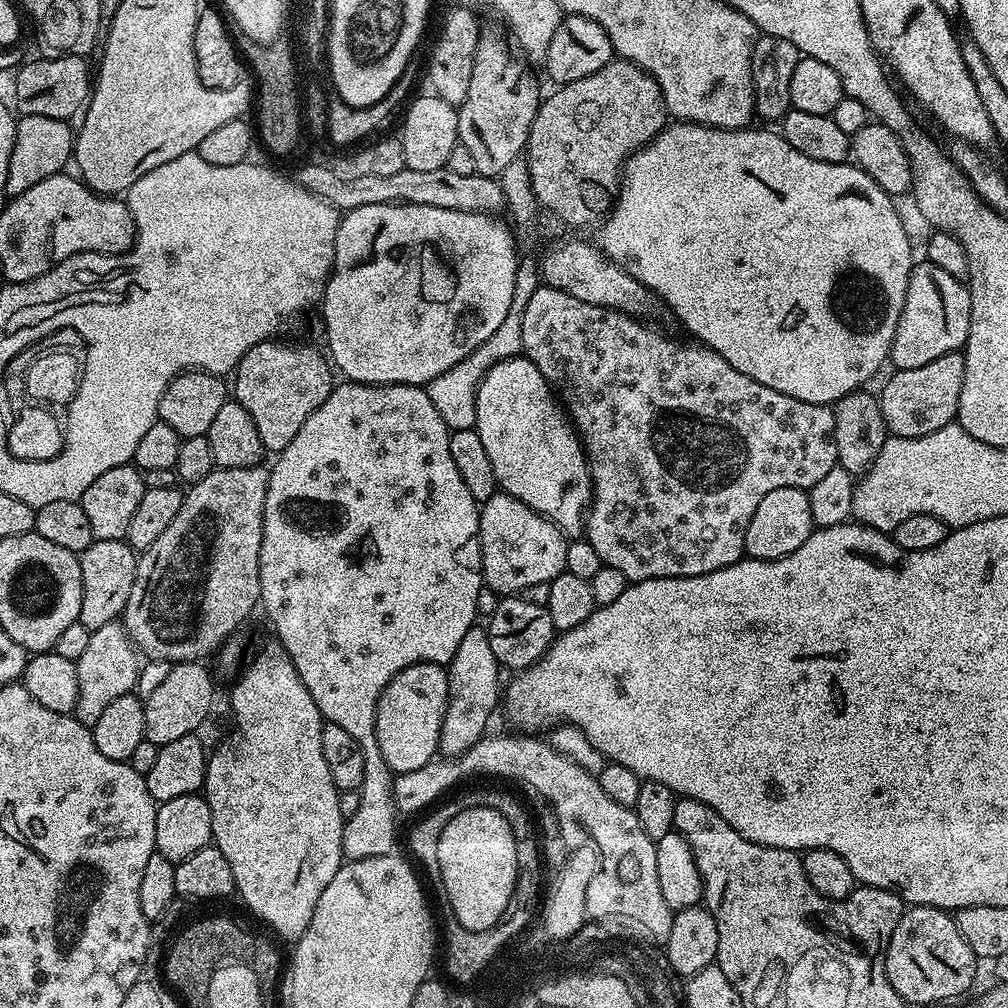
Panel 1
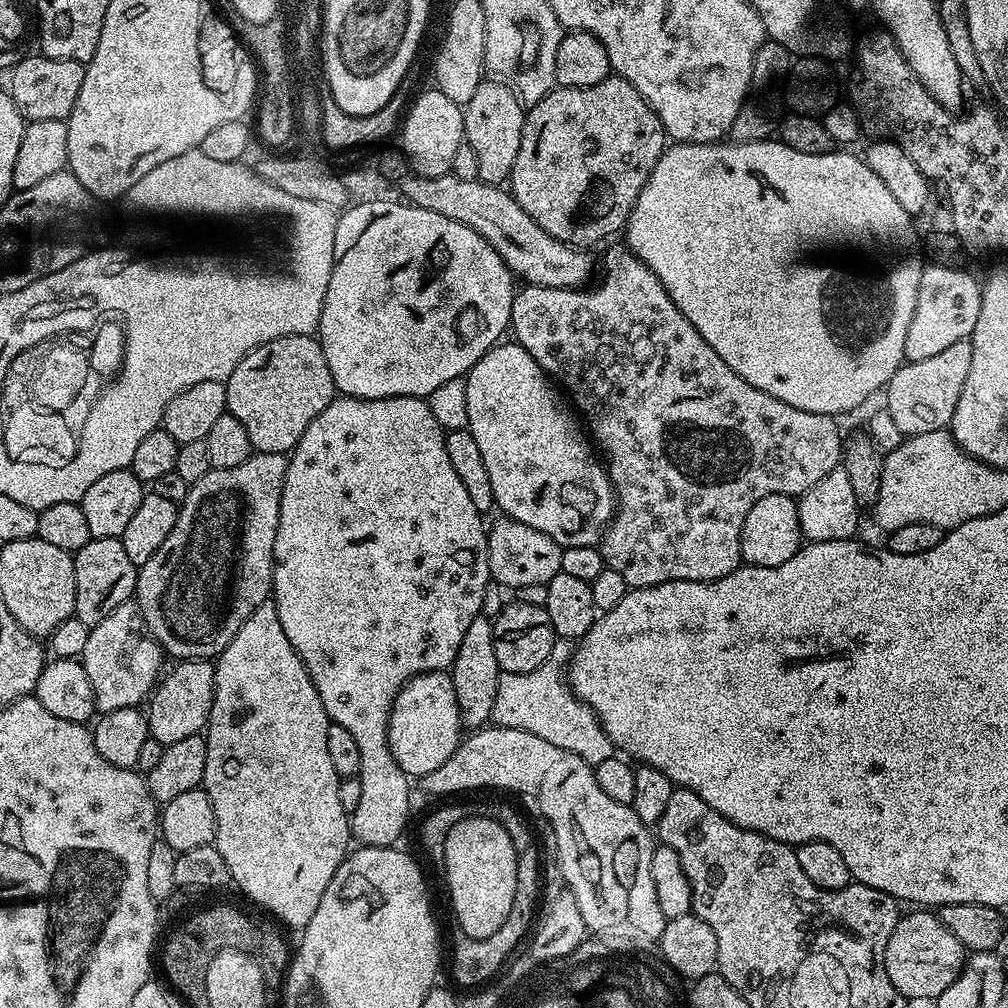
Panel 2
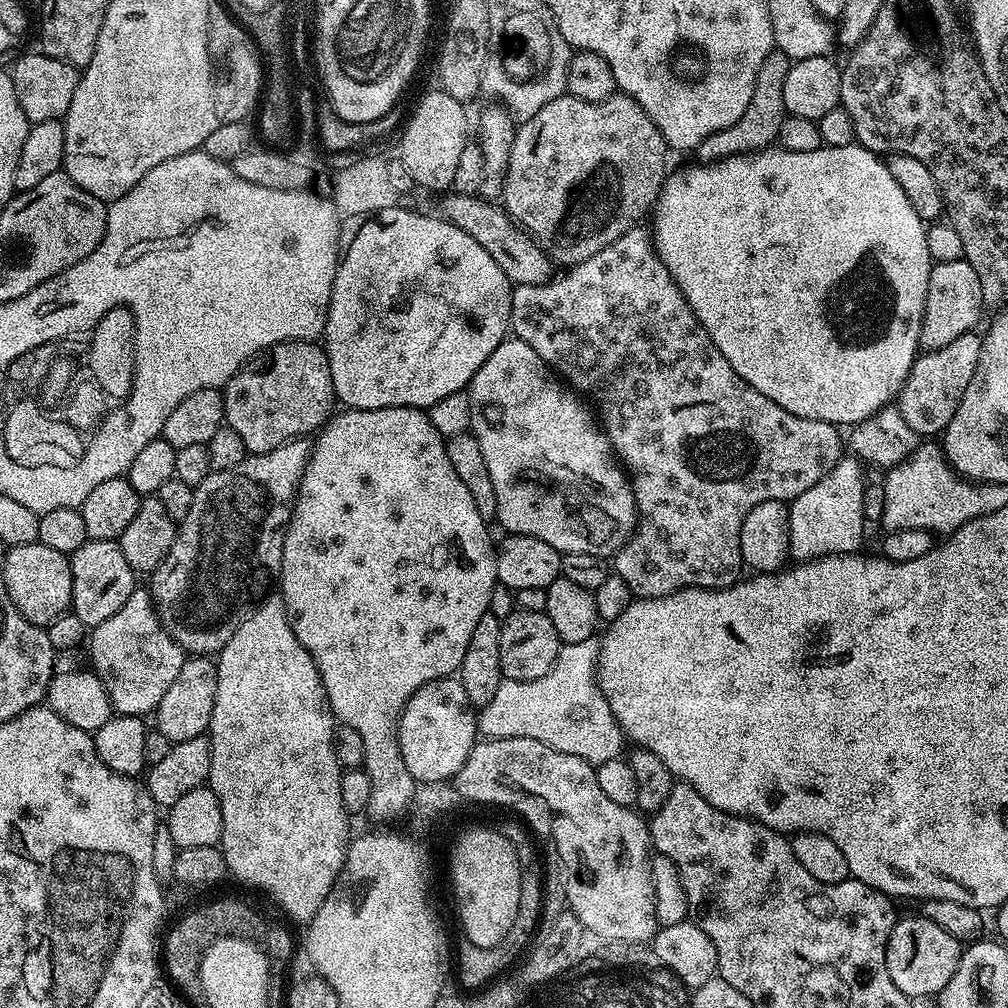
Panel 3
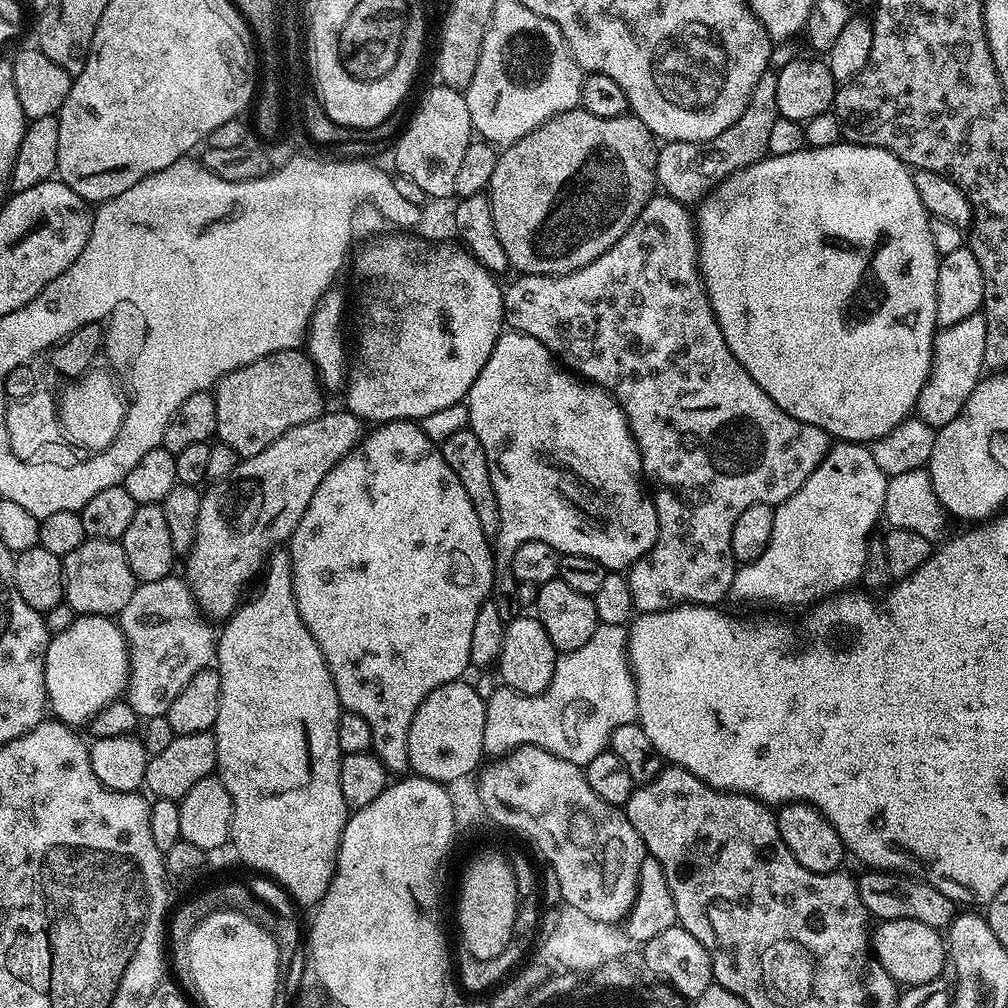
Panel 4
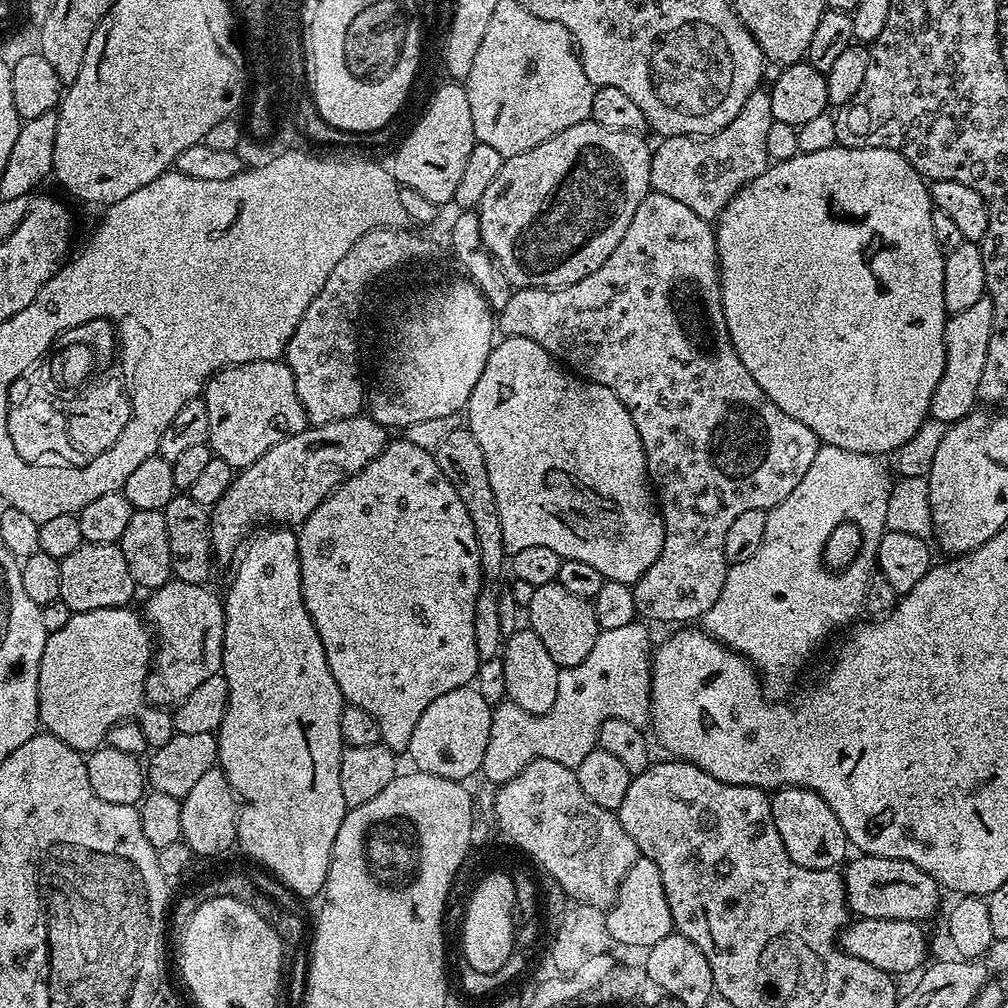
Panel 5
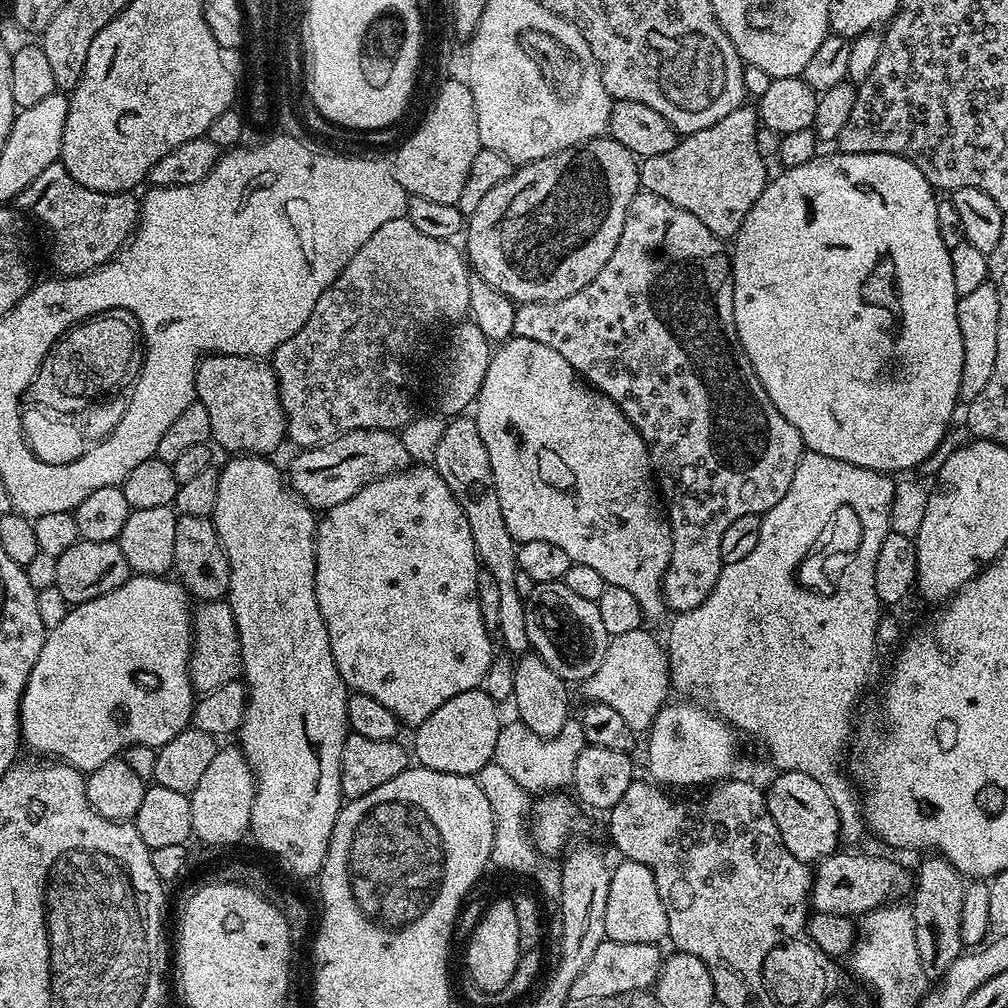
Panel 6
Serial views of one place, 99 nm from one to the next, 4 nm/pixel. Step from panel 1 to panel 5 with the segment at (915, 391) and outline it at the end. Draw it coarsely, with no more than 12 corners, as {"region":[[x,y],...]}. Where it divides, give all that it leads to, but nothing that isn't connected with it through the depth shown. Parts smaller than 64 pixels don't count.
{"region":[[992,299],[944,322],[946,366],[931,419],[957,424],[978,404]]}

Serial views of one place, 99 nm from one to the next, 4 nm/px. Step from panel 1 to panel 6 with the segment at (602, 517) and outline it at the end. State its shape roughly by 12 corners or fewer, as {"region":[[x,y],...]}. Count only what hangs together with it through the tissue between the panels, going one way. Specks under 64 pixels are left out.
{"region":[[636,193],[590,286],[517,307],[646,442],[665,605],[806,451],[734,326],[732,257]]}

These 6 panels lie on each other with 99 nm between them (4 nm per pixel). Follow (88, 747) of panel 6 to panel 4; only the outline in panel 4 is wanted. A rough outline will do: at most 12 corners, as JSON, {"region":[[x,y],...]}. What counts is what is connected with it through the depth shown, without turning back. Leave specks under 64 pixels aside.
{"region":[[77,615],[49,639],[51,715],[87,725],[128,686],[111,616]]}

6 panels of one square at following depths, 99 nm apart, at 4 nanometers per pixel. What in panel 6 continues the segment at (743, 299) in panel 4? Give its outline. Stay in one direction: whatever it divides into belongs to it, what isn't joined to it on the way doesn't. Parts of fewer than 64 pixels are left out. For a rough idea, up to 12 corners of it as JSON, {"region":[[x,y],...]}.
{"region":[[773,175],[734,326],[807,451],[908,474],[960,400],[937,193]]}

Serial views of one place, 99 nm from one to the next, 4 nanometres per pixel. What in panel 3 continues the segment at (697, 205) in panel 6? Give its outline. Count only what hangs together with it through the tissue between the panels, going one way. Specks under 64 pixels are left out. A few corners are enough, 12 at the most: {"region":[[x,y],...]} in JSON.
{"region":[[774,50],[754,78],[750,106],[699,146],[708,162],[779,141],[782,86],[793,60]]}

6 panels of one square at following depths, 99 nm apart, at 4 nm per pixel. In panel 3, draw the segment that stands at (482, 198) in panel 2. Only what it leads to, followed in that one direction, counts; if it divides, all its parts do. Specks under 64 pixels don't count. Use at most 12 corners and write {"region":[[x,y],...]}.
{"region":[[443,197],[466,230],[513,285],[544,284],[553,261],[503,207]]}

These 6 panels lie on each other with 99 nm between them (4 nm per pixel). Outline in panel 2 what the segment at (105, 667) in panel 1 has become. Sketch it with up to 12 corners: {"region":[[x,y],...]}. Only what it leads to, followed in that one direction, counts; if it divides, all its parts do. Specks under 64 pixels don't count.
{"region":[[132,602],[89,627],[97,713],[135,708],[162,672]]}

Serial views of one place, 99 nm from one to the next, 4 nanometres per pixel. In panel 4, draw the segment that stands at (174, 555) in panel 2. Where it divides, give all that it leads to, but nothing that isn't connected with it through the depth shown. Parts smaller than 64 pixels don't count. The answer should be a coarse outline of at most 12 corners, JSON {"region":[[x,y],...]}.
{"region":[[325,411],[203,489],[182,576],[209,621],[360,443]]}

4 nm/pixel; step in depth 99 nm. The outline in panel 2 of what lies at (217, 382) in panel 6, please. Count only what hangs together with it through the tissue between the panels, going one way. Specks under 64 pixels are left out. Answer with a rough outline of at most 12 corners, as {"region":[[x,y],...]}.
{"region":[[315,335],[234,366],[227,415],[257,453],[291,453],[338,395]]}

